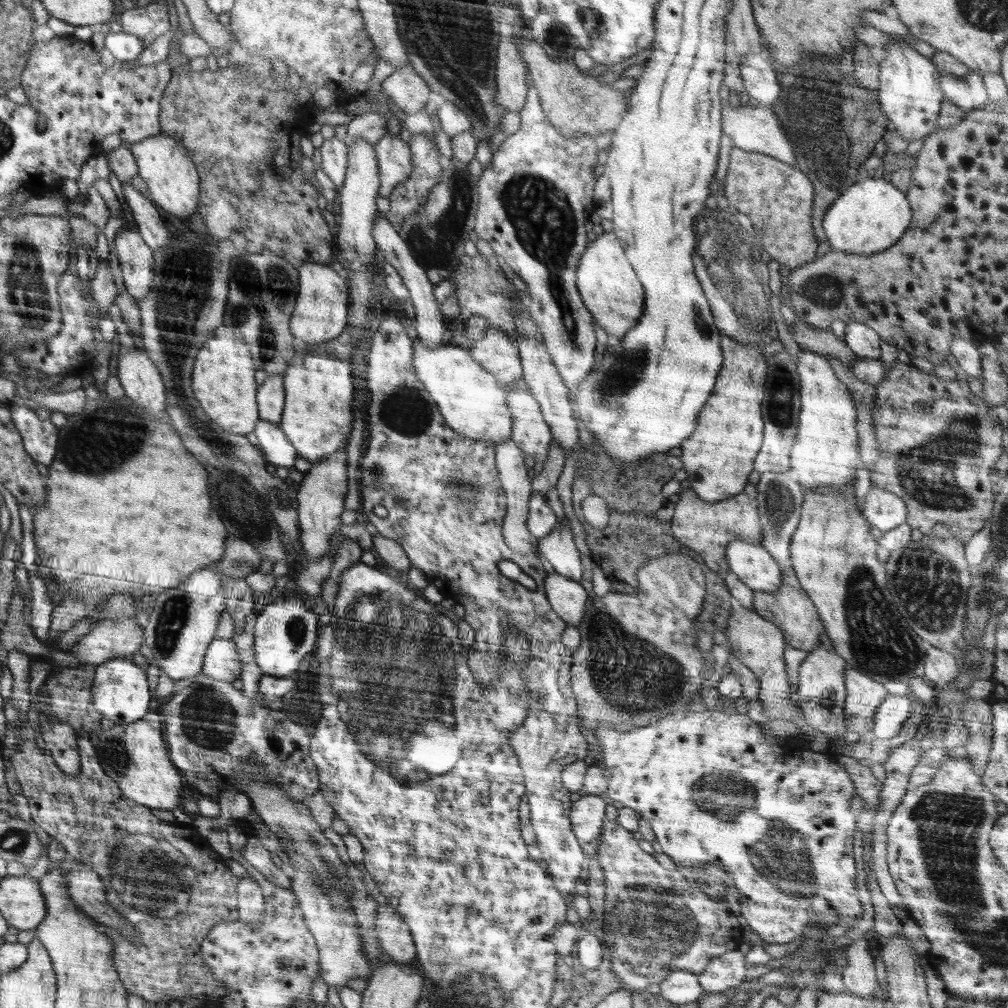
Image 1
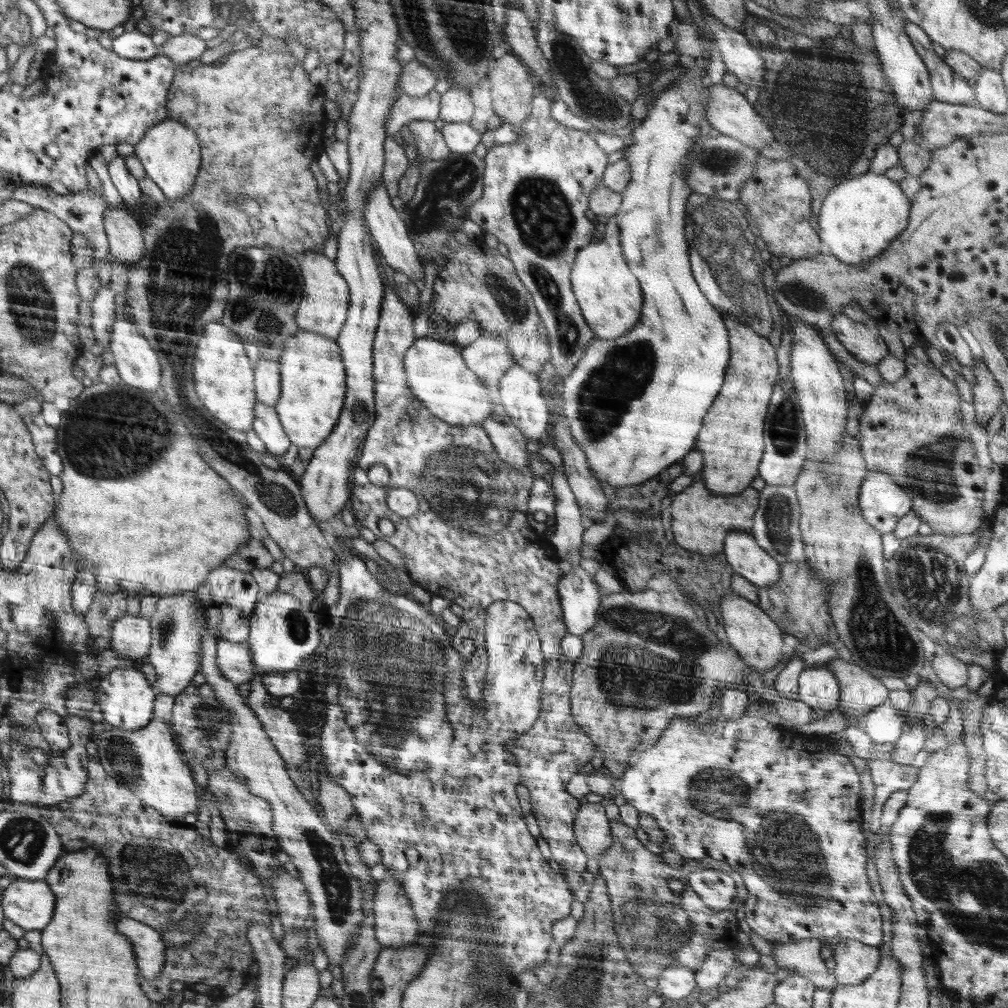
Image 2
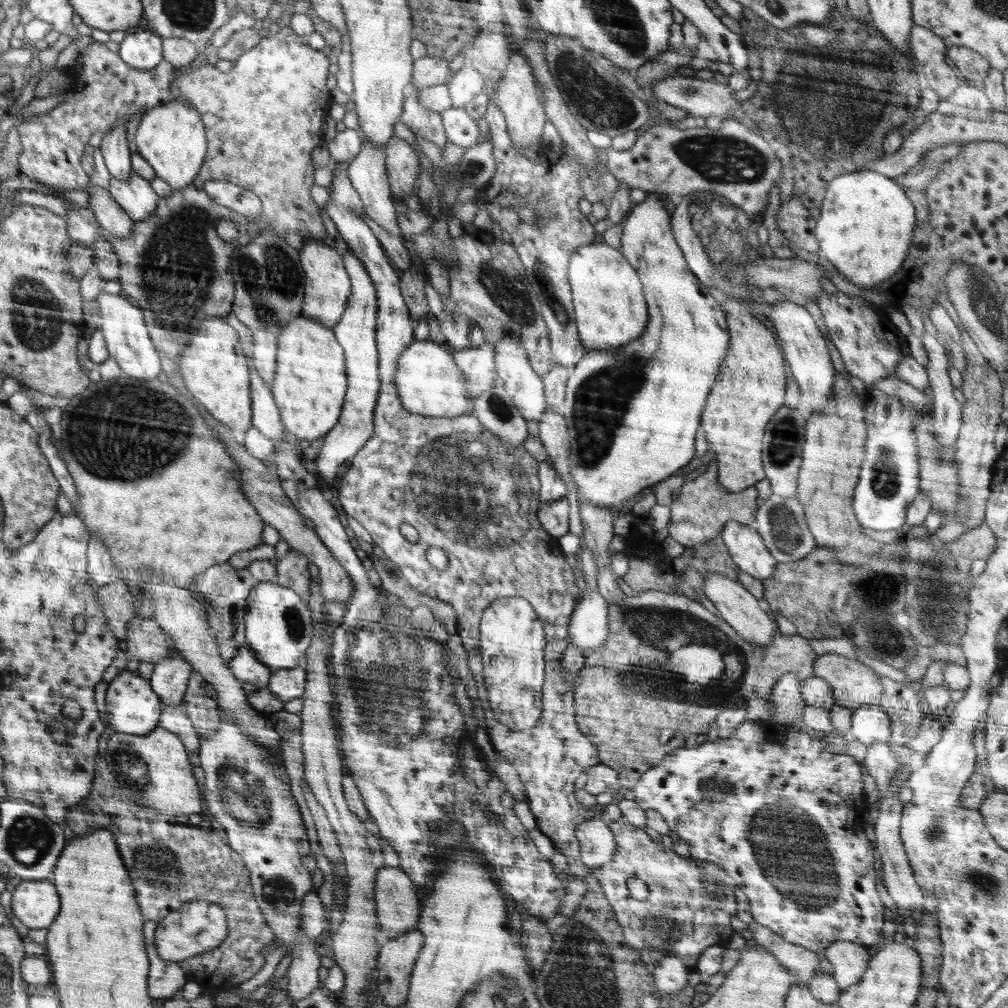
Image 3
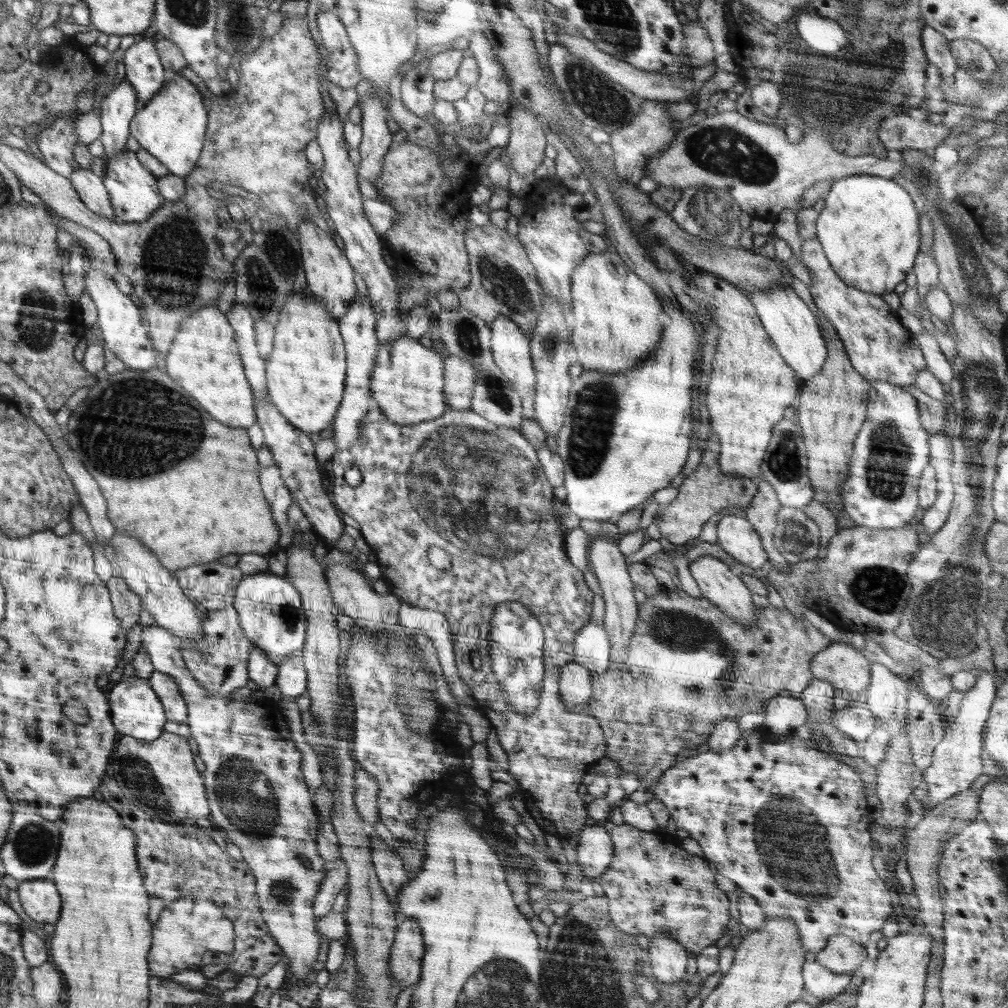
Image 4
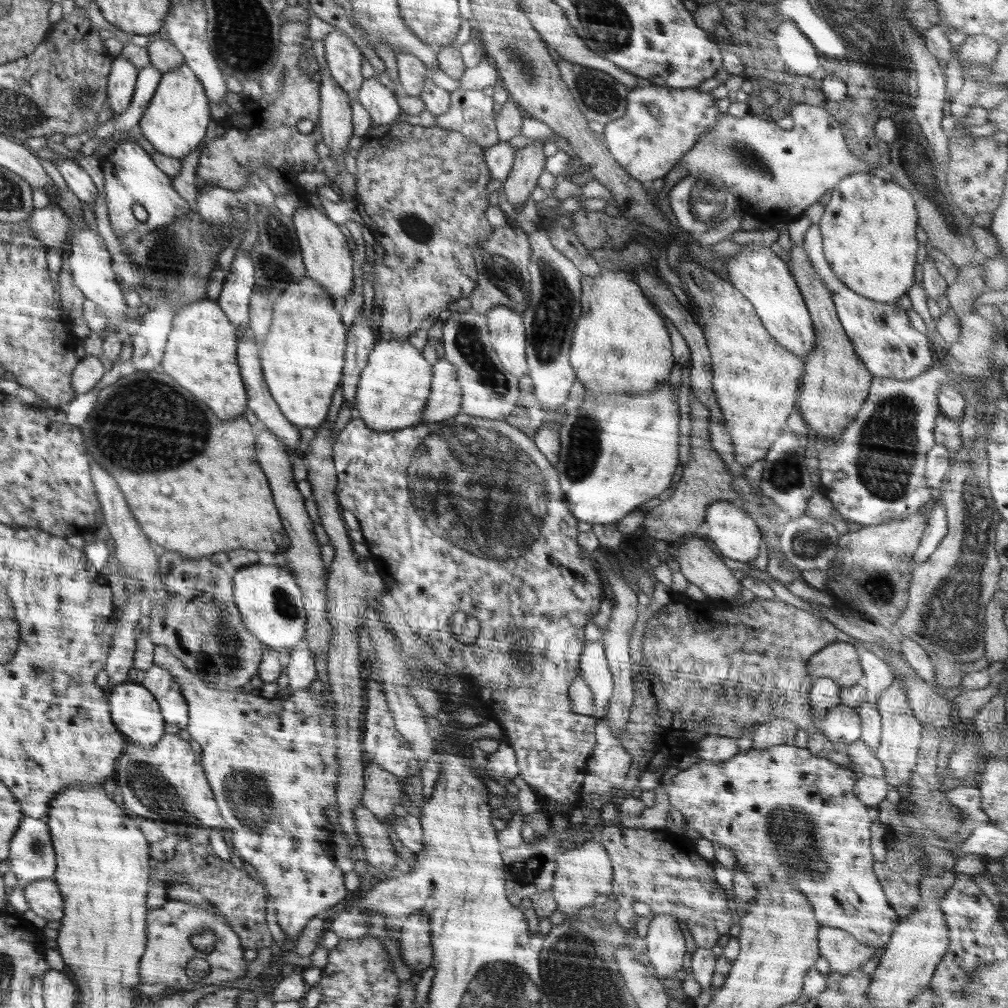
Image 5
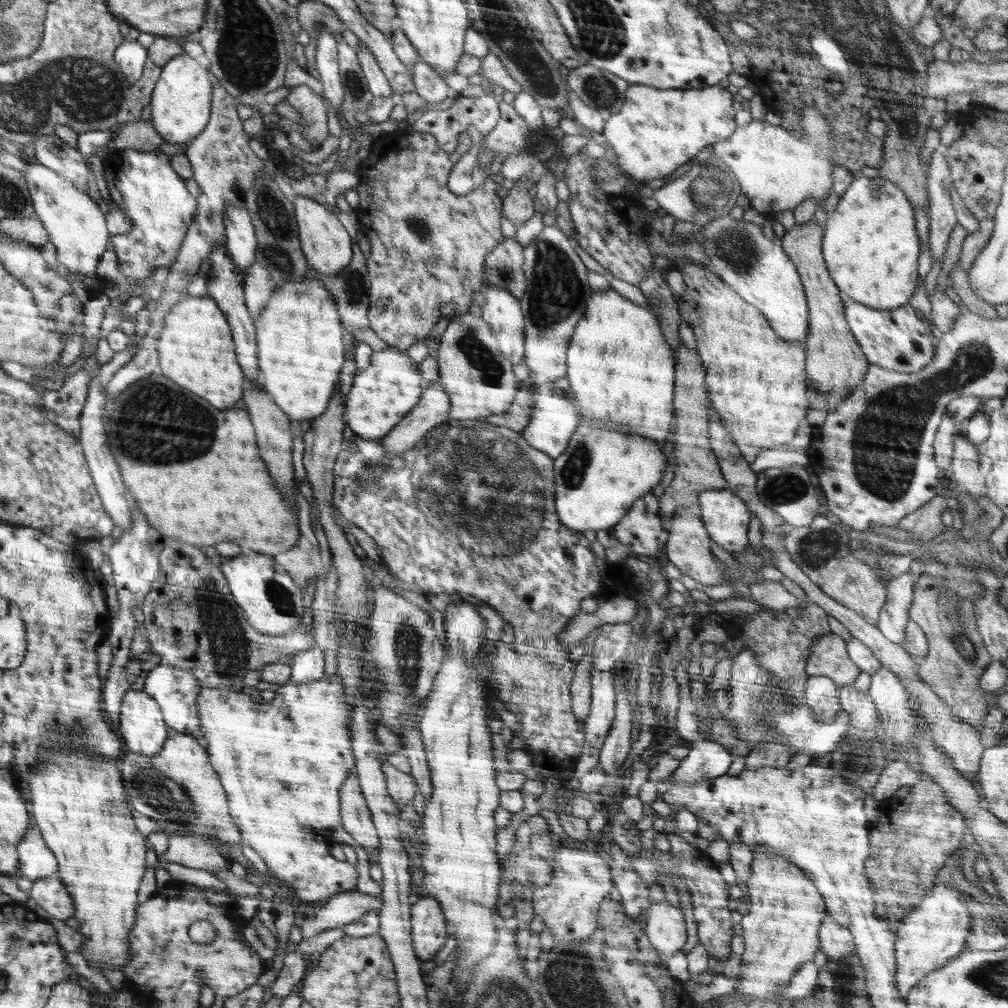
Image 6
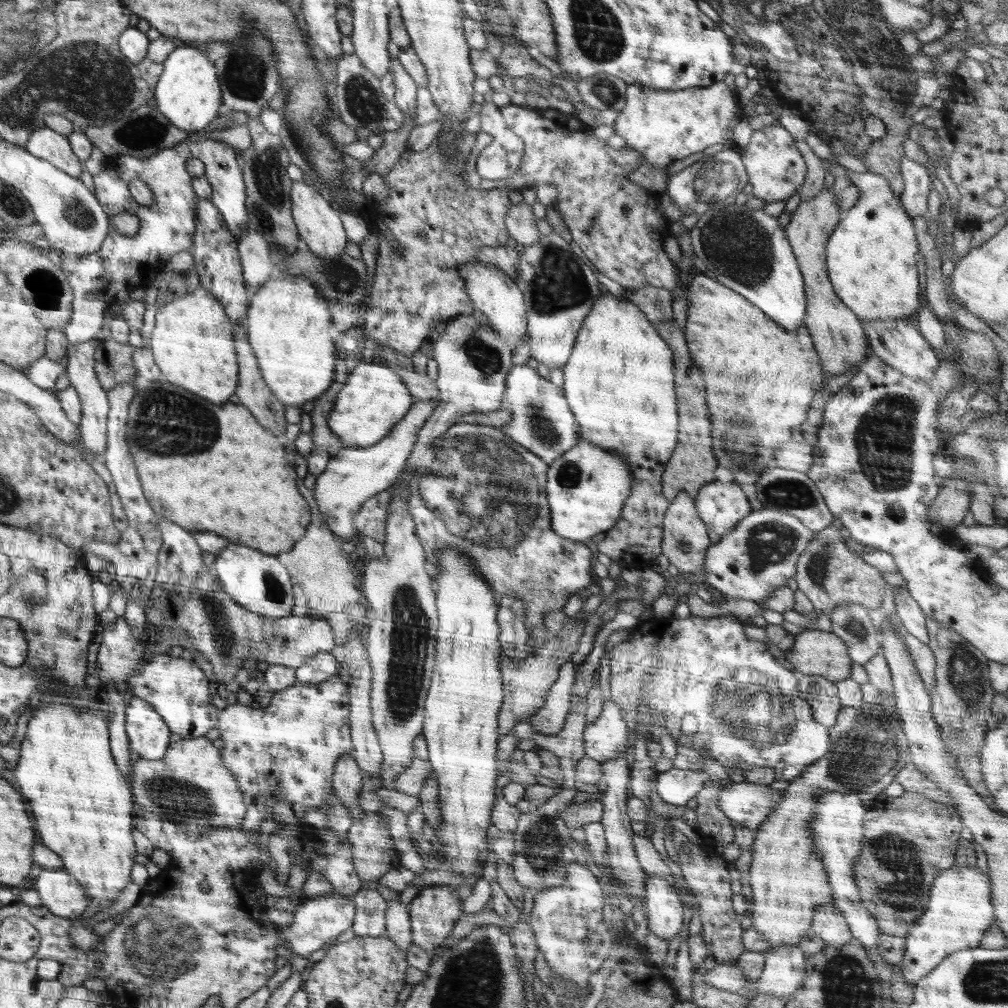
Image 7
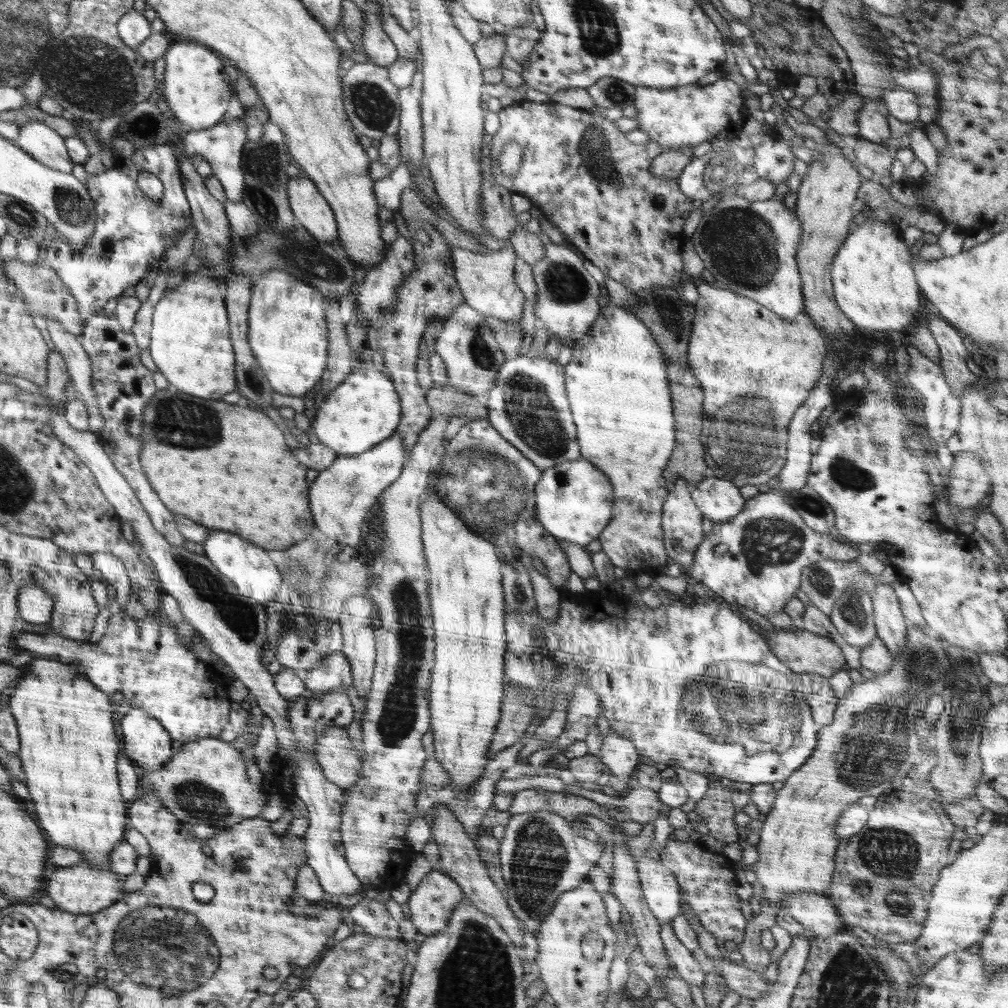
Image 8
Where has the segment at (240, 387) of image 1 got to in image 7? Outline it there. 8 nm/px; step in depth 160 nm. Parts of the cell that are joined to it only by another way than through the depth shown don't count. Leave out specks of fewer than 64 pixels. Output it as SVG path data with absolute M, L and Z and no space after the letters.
M201 286L196 290L180 296L171 302L166 302L155 314L155 327L149 340L153 359L160 372L174 384L184 386L190 392L198 392L200 396L209 399L213 403L221 405L234 394L234 388L238 384L238 364L236 364L236 352L232 342L232 324L228 320L225 307L214 298L213 294Z

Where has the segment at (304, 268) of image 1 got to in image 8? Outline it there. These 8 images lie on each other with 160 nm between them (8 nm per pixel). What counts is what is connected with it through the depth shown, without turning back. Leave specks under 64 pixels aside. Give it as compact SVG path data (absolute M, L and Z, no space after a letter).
M307 176L289 177L289 205L294 216L316 240L329 243L337 238L333 207Z

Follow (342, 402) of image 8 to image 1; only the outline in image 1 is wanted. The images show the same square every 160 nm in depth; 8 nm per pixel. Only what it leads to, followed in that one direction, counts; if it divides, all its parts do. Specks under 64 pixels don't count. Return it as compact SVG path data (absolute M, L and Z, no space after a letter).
M413 339L413 365L417 377L430 393L431 399L437 404L440 414L444 416L445 423L456 432L474 440L486 439L498 444L511 438L513 418L507 407L508 388L500 386L492 374L480 368L478 362L470 358L470 351L459 345L440 345L428 348L422 341Z

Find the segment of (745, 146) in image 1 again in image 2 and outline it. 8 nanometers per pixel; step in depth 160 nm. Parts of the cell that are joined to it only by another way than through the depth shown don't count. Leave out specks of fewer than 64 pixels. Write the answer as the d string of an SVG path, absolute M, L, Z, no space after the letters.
M712 84L707 90L707 105L703 116L710 126L721 134L736 138L747 147L761 150L764 146L775 145L774 132L768 127L762 117L754 111L752 104L734 87L722 84Z

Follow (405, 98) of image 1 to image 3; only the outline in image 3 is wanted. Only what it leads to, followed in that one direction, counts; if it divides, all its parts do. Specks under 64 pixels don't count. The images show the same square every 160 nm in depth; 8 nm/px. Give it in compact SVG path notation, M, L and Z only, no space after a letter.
M427 55L413 60L411 83L414 88L420 90L446 83L450 75L450 62L444 59Z

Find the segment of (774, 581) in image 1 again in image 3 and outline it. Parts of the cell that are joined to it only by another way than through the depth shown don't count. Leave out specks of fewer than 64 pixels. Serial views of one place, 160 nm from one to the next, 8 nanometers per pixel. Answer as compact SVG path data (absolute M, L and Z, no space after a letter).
M728 522L719 535L741 571L760 580L774 574L778 562L770 555L754 526Z

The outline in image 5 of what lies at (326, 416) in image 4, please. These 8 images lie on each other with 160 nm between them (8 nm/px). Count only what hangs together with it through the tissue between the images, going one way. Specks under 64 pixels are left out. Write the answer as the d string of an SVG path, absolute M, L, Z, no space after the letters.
M302 278L273 304L272 326L264 338L260 362L266 382L270 382L269 391L282 414L300 428L316 428L325 422L332 394L341 384L346 330L332 300L316 280Z

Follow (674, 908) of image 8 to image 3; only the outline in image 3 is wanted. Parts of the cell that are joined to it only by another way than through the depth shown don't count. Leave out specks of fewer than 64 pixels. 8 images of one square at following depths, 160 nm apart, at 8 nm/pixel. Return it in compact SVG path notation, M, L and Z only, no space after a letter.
M666 955L662 962L654 965L653 971L656 986L666 994L676 994L688 984L688 974L691 968L674 955Z

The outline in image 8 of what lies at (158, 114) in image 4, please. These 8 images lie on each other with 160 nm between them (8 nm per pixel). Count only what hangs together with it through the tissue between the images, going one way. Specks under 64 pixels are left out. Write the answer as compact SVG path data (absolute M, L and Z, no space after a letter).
M196 41L174 42L164 55L164 60L163 96L172 117L187 124L192 131L209 129L220 122L232 98L230 78L224 72L222 60L207 45Z

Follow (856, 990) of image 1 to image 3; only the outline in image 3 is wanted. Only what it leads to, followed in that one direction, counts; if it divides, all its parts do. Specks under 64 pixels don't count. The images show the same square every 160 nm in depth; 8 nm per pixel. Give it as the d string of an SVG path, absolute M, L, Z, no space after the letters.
M836 941L825 949L826 960L832 964L832 975L843 991L862 979L868 970L871 956L865 945Z

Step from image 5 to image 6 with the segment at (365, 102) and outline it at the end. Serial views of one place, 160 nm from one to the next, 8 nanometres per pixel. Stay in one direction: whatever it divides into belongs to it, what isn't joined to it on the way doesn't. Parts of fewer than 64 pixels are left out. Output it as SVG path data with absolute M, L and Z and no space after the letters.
M360 43L360 46L356 48L356 52L357 52L358 63L362 68L366 84L368 84L368 88L370 89L370 92L373 94L373 98L379 99L379 98L392 97L396 98L395 100L398 101L397 97L393 94L392 87L388 83L388 80L382 73L382 70L380 70L380 66L378 66L376 60L374 60L375 56L373 55L373 52L370 52L370 50L368 50L368 48L366 48L366 46L364 46L364 44L362 43Z

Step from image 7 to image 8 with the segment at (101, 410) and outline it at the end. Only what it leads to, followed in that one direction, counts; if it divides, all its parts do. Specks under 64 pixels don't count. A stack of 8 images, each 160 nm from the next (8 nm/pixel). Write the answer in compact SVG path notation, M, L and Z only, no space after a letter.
M48 317L45 325L56 350L64 357L77 398L87 406L89 430L97 436L104 430L105 423L96 390L91 385L92 369L89 356L77 337L70 334L58 319Z

